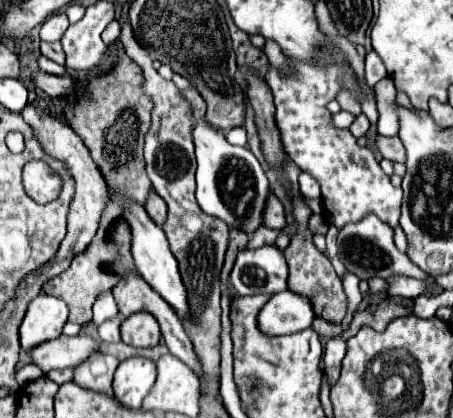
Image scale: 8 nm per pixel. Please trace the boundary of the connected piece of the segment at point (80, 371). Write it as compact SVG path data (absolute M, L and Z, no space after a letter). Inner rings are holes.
M97 353L97 355L89 357L85 363L81 363L79 367L75 367L73 383L113 397L111 381L113 381L113 373L115 373L117 365L119 365L117 357L107 355L107 353Z

